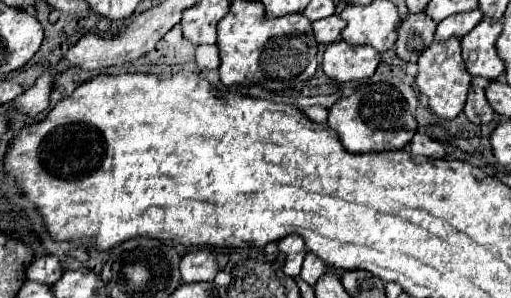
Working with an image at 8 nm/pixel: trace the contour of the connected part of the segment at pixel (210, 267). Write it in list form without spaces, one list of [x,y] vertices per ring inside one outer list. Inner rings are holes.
[[[209,250],[189,252],[181,258],[181,276],[185,282],[213,282],[219,264]]]

